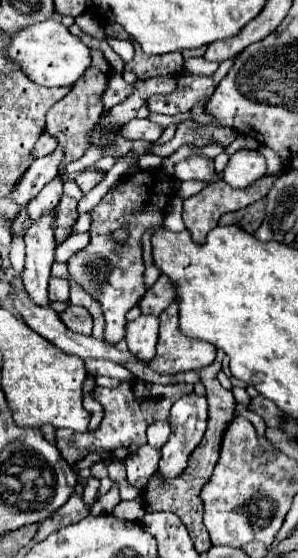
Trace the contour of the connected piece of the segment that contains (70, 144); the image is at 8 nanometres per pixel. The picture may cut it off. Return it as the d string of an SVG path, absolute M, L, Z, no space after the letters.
M92 50L92 66L86 70L86 76L82 76L82 80L78 80L78 84L72 86L72 90L68 92L68 96L64 96L62 100L58 100L46 114L46 132L58 136L58 142L64 146L66 158L62 162L62 166L66 168L70 162L78 160L84 156L84 152L90 146L90 132L92 126L98 122L100 114L104 112L104 104L102 104L102 96L104 96L104 88L108 86L108 80L112 78L112 68L108 64L108 60L104 58L104 54L100 50Z

